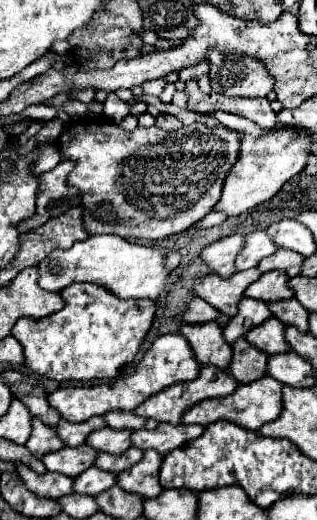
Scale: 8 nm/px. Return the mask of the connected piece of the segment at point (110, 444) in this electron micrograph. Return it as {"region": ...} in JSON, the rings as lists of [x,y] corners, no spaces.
{"region":[[[104,427],[100,431],[94,431],[86,443],[90,447],[94,447],[96,451],[106,451],[112,455],[120,455],[126,449],[132,447],[132,439],[130,439],[132,431],[128,429],[112,429],[112,427]]]}

